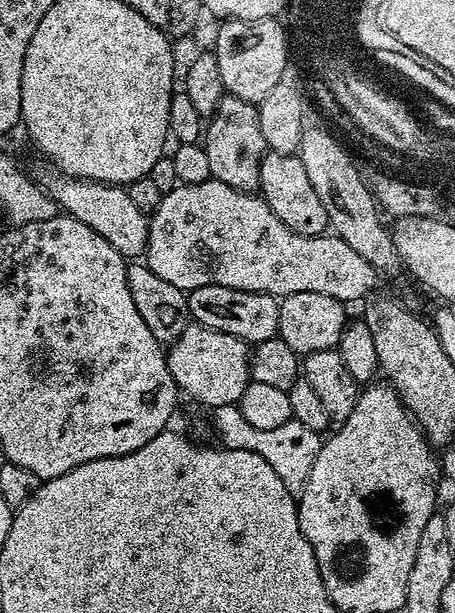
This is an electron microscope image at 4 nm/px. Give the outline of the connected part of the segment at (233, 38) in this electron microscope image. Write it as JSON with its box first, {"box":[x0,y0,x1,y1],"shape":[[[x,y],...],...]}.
{"box":[213,20,283,104],"shape":[[[261,20],[220,21],[219,35],[215,38],[213,53],[221,72],[221,84],[226,93],[246,102],[258,104],[276,87],[279,71],[283,67],[283,35],[274,23]]]}

